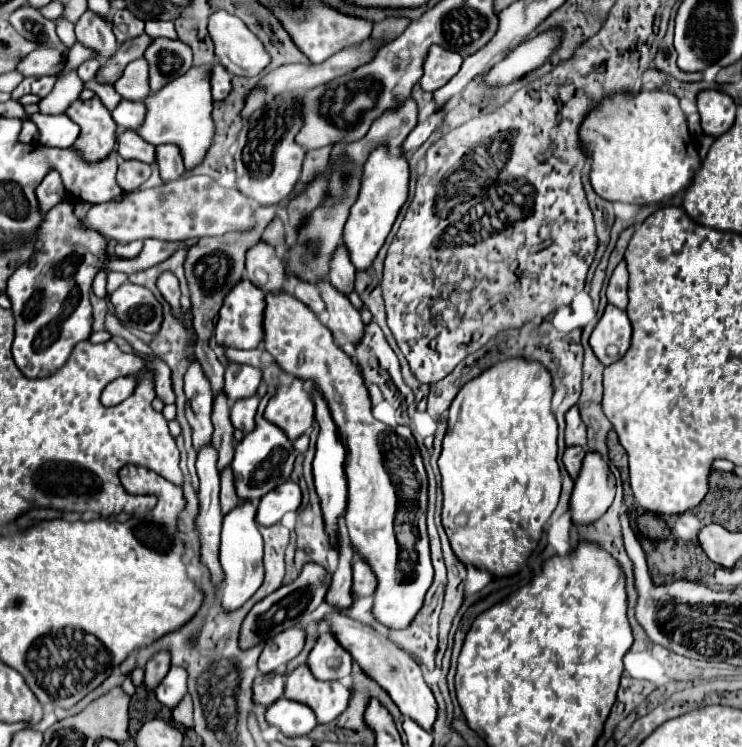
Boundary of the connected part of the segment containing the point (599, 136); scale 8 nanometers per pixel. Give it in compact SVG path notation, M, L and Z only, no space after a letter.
M667 89L641 91L639 95L615 95L615 99L603 101L583 123L581 139L589 153L593 153L591 185L601 199L621 201L633 205L661 203L667 197L675 197L681 189L685 191L695 173L701 167L701 157L695 147L691 147L691 133L687 129L685 115L679 107L679 99Z

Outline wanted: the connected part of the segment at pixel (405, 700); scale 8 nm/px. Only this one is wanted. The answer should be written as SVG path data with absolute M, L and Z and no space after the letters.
M333 613L327 617L331 623L331 631L339 639L339 643L353 655L353 659L361 665L367 675L371 675L381 687L387 687L391 699L397 703L399 711L403 715L409 715L413 721L417 721L425 731L433 731L435 719L437 719L437 701L429 689L429 685L423 679L421 667L409 657L409 653L397 649L393 641L389 641L387 635L379 633L377 629L351 619L343 613Z

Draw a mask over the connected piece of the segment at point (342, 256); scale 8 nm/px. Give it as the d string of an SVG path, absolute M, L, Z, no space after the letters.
M339 243L339 247L331 253L331 259L329 259L329 279L345 295L353 291L355 267L353 267L353 263L349 259L349 251L347 251L345 243Z

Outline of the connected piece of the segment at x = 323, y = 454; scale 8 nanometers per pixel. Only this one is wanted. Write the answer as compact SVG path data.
M315 391L315 419L321 427L319 437L317 437L317 451L315 451L315 459L313 459L313 477L315 477L315 489L317 495L321 499L321 507L323 507L323 519L327 519L327 531L331 535L331 543L335 547L337 543L337 529L339 529L339 517L347 505L347 479L345 479L345 471L343 471L343 459L345 459L345 447L339 441L337 435L337 427L331 419L329 407L325 403L325 399Z

